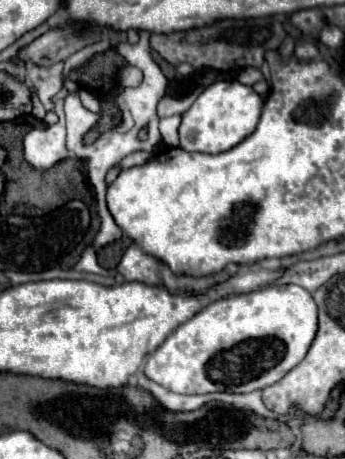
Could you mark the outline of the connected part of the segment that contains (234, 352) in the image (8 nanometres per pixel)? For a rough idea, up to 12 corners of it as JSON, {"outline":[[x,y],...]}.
{"outline":[[270,285],[202,307],[148,355],[176,393],[280,381],[318,329],[312,295]]}

